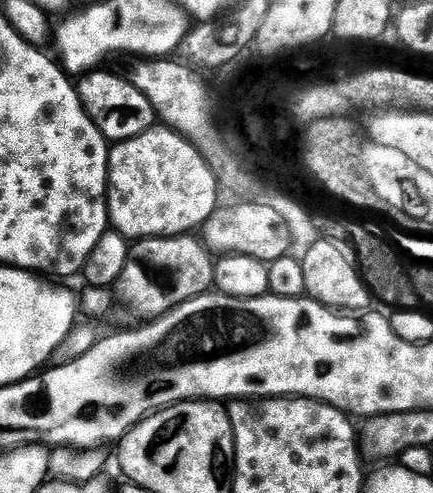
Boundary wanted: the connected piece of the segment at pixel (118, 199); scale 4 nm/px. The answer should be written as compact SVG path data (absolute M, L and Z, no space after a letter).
M153 127L134 139L117 141L111 146L108 155L108 219L111 228L125 239L191 234L212 218L221 204L220 195L221 185L206 159L173 128Z

